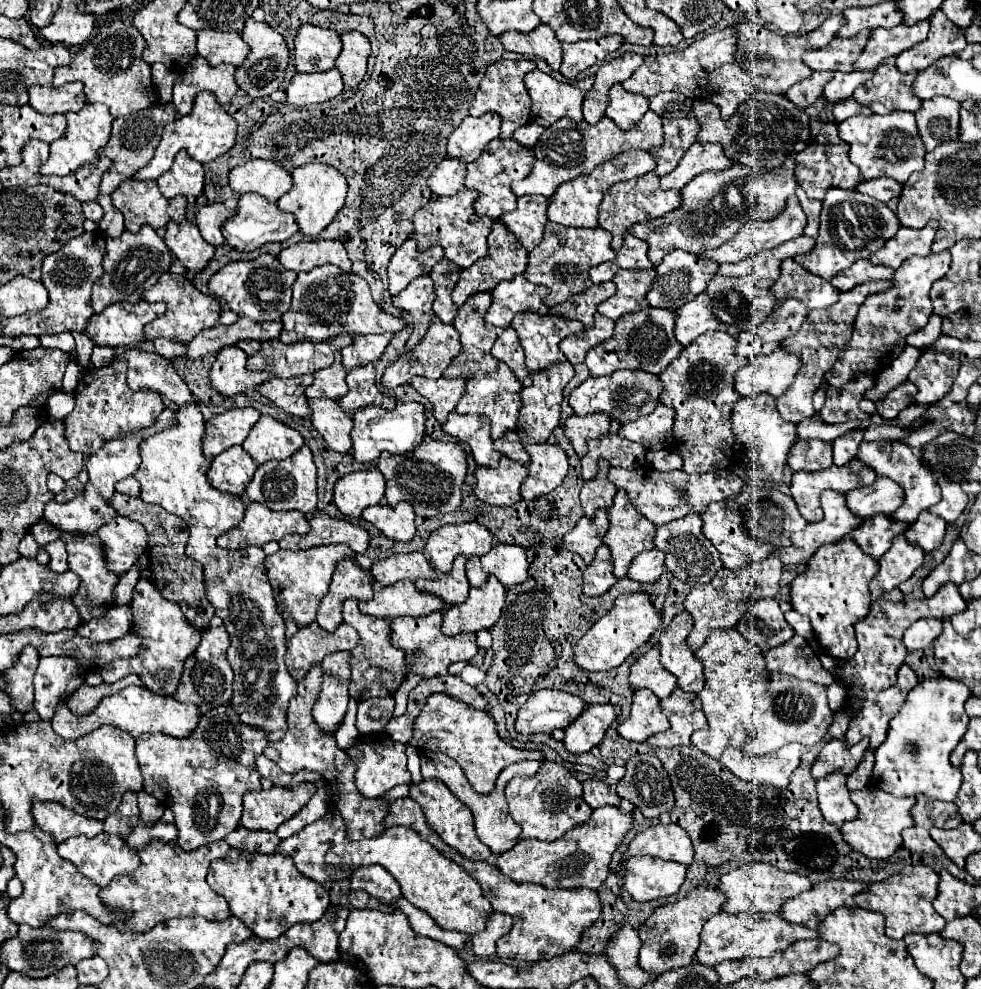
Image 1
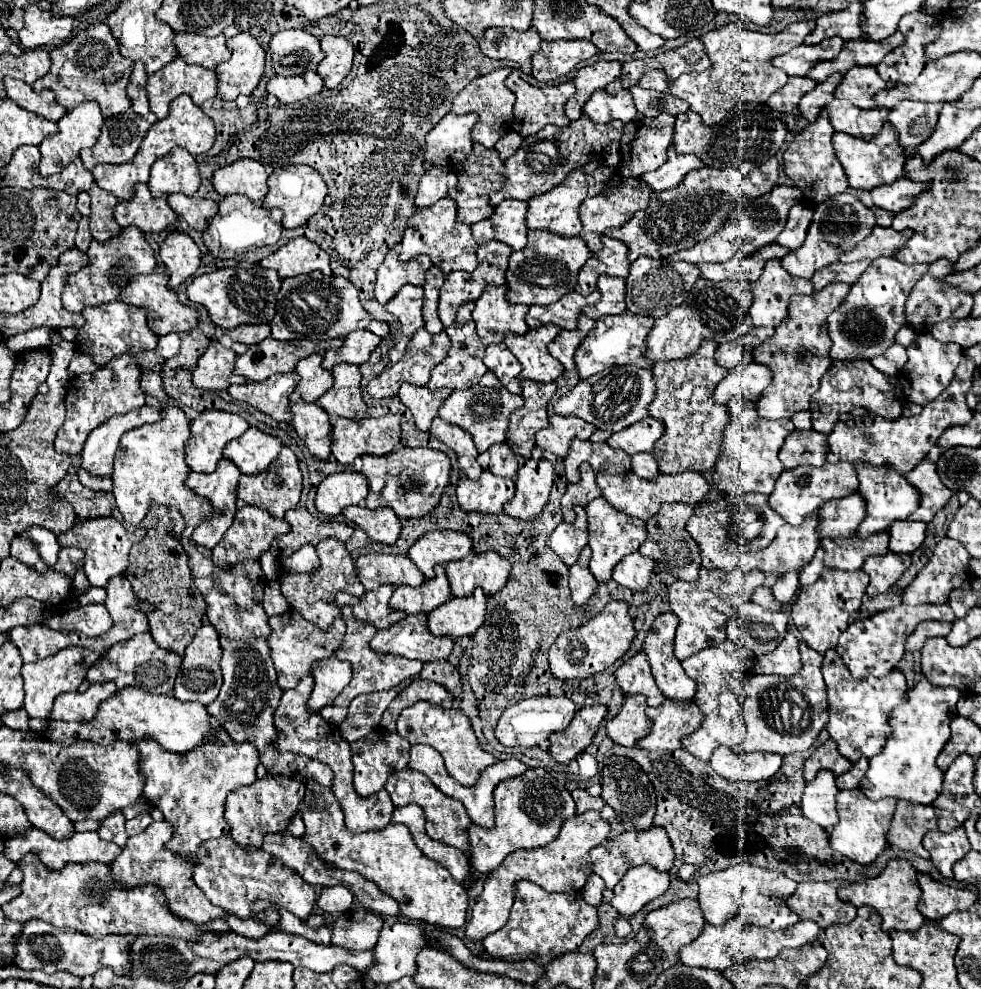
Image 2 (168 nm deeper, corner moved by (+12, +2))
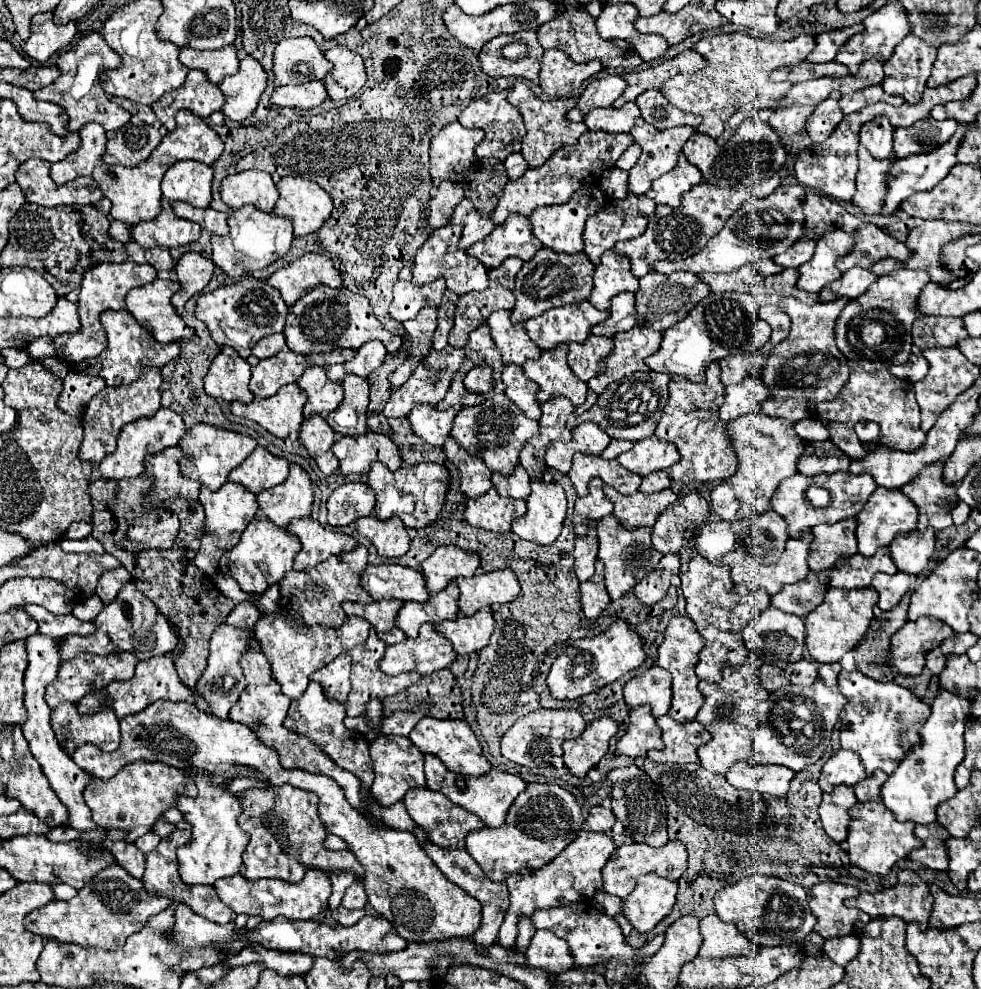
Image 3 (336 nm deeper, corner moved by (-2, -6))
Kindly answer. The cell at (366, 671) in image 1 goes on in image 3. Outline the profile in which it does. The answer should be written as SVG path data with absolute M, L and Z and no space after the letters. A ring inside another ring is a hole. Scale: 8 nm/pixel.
M371 627L371 633L367 637L365 643L357 645L353 651L351 651L351 659L353 659L353 665L351 665L351 693L349 693L349 699L347 699L347 715L349 717L357 717L357 715L363 715L365 713L365 703L371 699L371 697L387 697L387 695L395 695L395 693L401 693L401 691L407 691L411 685L415 685L415 681L419 681L419 675L416 672L401 673L397 676L385 675L381 673L379 669L379 661L383 659L383 653L385 653L387 645L383 641L379 641L375 629Z

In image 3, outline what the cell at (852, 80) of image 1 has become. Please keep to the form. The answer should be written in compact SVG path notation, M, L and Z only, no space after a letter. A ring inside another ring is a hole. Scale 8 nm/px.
M831 93L823 103L815 107L811 117L807 119L807 133L813 143L823 143L843 119L843 111L839 109L839 97L841 93Z

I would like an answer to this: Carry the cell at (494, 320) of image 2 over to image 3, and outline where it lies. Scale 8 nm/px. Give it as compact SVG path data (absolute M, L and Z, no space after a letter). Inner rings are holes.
M495 311L487 319L491 327L491 337L501 351L503 363L523 365L527 359L539 359L541 349L529 339L523 323L511 323L509 311Z

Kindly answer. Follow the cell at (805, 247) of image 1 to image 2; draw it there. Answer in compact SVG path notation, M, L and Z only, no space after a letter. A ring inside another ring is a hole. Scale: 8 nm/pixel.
M777 244L762 247L753 255L735 255L727 263L701 263L697 265L703 279L709 281L743 281L747 287L751 282L757 281L765 261L782 259L789 253L788 249Z

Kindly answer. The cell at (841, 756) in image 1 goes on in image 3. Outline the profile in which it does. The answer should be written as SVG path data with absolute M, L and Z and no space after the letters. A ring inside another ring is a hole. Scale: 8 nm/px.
M839 749L821 769L819 777L819 787L825 793L831 793L837 785L849 785L853 787L855 783L865 779L865 769L859 761L857 753Z

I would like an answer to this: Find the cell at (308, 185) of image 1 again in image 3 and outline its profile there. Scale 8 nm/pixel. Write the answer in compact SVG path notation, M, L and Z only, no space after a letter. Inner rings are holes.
M283 177L277 187L279 201L273 213L293 219L295 237L317 231L331 217L333 199L317 183L303 177Z

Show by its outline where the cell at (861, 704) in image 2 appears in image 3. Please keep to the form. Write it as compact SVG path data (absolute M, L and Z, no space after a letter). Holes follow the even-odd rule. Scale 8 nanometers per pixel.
M859 671L839 673L841 693L847 697L847 705L841 713L841 747L851 749L861 757L865 773L871 775L875 769L887 775L897 769L903 755L919 743L919 731L927 721L931 707L895 683L875 681Z

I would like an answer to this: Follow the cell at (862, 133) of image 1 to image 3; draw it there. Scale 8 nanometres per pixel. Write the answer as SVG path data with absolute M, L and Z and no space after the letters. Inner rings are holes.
M859 147L857 155L859 155L859 173L857 173L857 193L853 195L853 203L859 205L865 213L875 215L883 209L883 197L887 195L887 169L891 169L891 165L895 165L897 157L891 155L889 159L879 161L879 159L871 157L871 153L865 147Z

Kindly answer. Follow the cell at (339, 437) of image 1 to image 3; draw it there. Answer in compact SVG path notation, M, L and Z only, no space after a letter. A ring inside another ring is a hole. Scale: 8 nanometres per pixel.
M311 415L301 423L299 439L309 455L317 461L323 475L331 475L339 469L339 463L331 453L331 445L335 443L335 431L325 423L321 415Z

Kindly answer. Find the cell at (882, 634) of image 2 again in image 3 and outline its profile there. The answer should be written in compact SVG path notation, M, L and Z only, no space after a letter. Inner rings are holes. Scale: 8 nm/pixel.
M933 617L907 621L889 641L885 665L891 665L895 673L919 675L925 665L925 655L943 639L953 635L955 631L951 627L943 625L943 621L935 621Z

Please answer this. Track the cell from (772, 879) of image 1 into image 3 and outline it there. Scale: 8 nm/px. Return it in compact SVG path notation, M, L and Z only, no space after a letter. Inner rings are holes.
M751 875L719 889L713 897L715 913L725 923L735 923L741 933L753 931L755 945L779 947L803 941L815 927L815 917L807 905L807 893L801 885L771 875Z

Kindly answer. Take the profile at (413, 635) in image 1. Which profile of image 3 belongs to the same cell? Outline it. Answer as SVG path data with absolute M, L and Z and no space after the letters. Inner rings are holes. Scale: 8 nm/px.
M423 623L415 639L387 647L383 661L379 661L379 669L387 675L399 675L405 671L427 675L437 669L451 667L455 659L457 653L451 643L433 629L433 623Z

